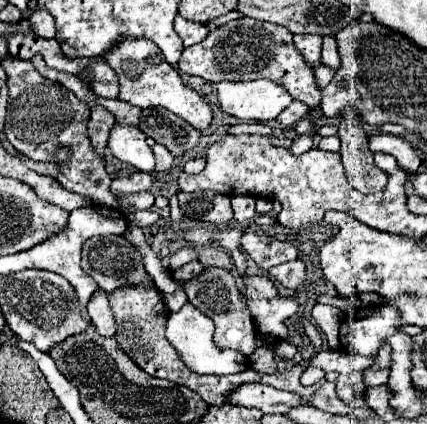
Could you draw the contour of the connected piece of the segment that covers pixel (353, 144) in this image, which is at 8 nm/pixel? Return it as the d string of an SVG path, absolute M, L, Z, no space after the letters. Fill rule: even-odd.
M352 108L342 112L344 120L340 124L342 138L342 160L352 186L360 192L380 192L386 186L386 172L376 168L372 152L368 150L368 136L360 128L360 116Z

